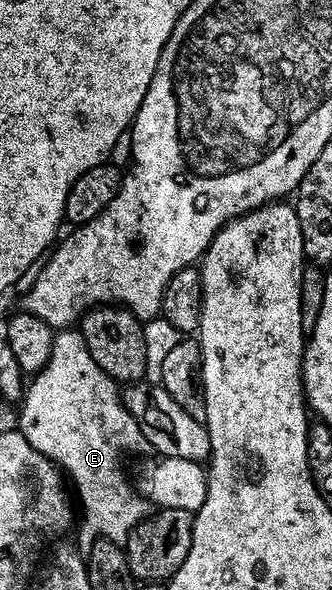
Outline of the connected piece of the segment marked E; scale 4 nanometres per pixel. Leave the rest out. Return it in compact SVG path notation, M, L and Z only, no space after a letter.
M78 328L61 329L54 334L52 353L43 369L30 378L18 409L19 432L55 462L79 492L77 505L83 508L83 526L79 529L78 548L90 550L91 542L98 537L126 542L133 527L148 516L149 501L146 496L135 494L123 470L123 453L139 453L148 448L148 443L123 405L120 386L93 363L93 355L89 355Z

